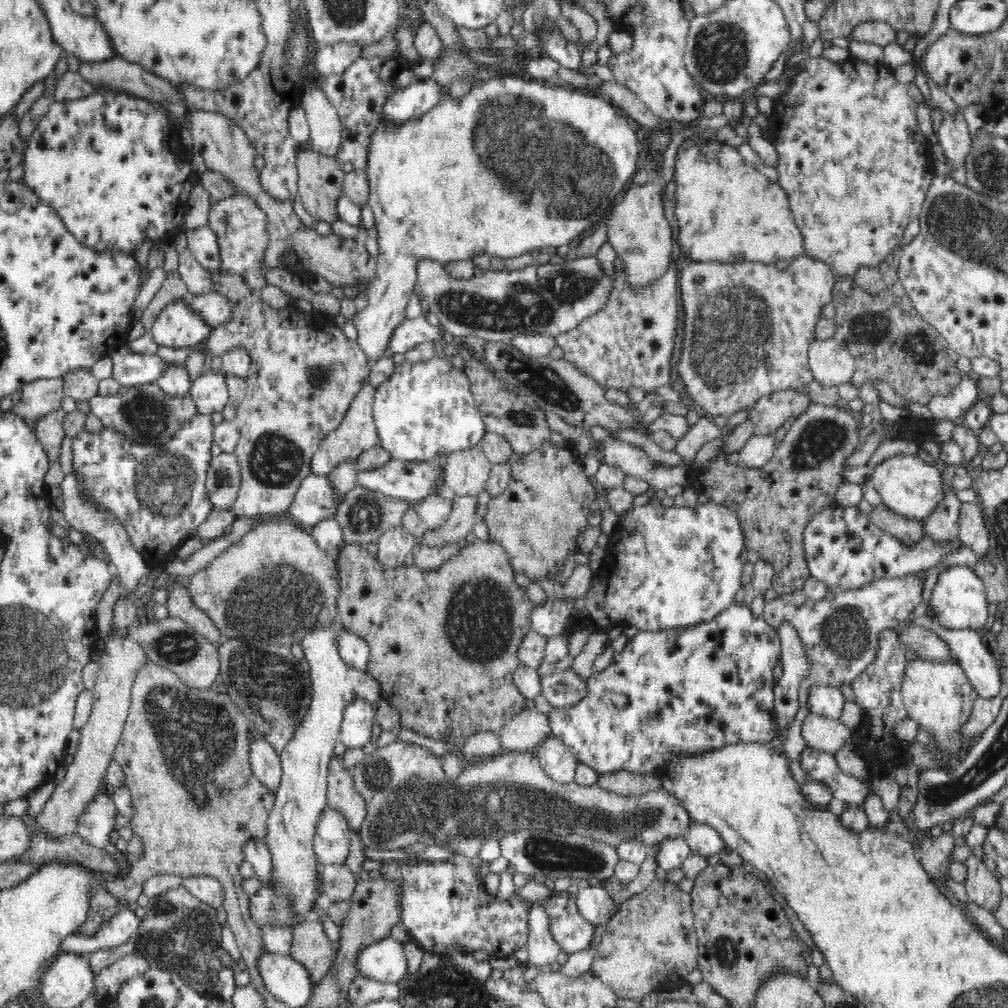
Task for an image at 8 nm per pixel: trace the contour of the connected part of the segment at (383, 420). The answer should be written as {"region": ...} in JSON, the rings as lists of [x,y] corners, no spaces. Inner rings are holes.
{"region":[[[438,356],[423,362],[406,361],[402,366],[396,367],[393,375],[376,389],[373,413],[379,429],[379,444],[391,456],[404,460],[418,456],[437,457],[443,451],[450,453],[476,445],[485,432],[480,411],[474,405],[471,382],[467,374],[456,369],[451,361]]]}

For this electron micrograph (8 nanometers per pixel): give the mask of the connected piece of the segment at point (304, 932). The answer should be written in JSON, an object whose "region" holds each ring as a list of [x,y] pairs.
{"region":[[[323,919],[300,923],[291,931],[291,944],[291,958],[308,969],[316,985],[322,984],[331,974],[335,962]]]}

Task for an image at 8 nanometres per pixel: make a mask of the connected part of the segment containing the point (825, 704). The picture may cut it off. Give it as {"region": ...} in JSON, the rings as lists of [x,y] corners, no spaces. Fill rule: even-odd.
{"region":[[[812,684],[806,694],[805,706],[814,714],[837,718],[842,712],[844,700],[839,687],[831,684]]]}

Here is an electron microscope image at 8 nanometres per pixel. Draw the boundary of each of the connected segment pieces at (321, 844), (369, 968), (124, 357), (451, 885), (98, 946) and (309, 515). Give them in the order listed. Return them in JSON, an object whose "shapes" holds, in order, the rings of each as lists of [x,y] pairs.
{"shapes":[[[[326,804],[320,812],[313,840],[321,864],[345,862],[351,839],[350,826],[344,815]]],[[[390,935],[366,945],[356,958],[356,976],[397,984],[407,971],[404,945]]],[[[124,344],[110,353],[113,360],[112,378],[124,387],[154,383],[164,363],[154,354],[134,353]]],[[[458,853],[452,859],[428,864],[414,858],[407,865],[398,866],[394,863],[383,870],[382,876],[397,878],[403,880],[403,884],[407,884],[403,888],[403,907],[400,917],[407,926],[410,939],[414,940],[424,952],[441,956],[453,951],[473,954],[477,950],[485,950],[492,956],[523,955],[528,932],[528,921],[526,921],[528,903],[513,897],[499,902],[494,896],[486,893],[478,872],[481,862],[478,856],[467,857]]],[[[120,911],[108,922],[104,922],[94,936],[84,934],[64,936],[59,947],[64,951],[76,951],[77,954],[88,956],[109,946],[126,944],[136,934],[140,922],[141,919],[134,912]]],[[[310,474],[300,483],[286,515],[299,520],[301,526],[311,528],[329,516],[329,484],[324,477]]]]}

